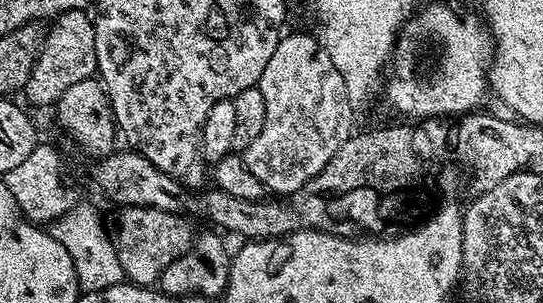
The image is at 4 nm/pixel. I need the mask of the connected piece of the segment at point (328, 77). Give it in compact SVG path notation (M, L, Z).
M283 35L276 46L276 54L268 58L268 66L264 66L264 74L260 74L256 85L260 94L264 94L264 130L260 130L251 144L245 145L241 158L248 171L271 193L289 194L303 188L309 180L316 178L316 174L320 174L320 170L324 170L324 166L328 166L332 154L336 154L336 150L340 150L355 131L355 105L348 94L348 86L340 70L336 70L325 43L314 36Z

